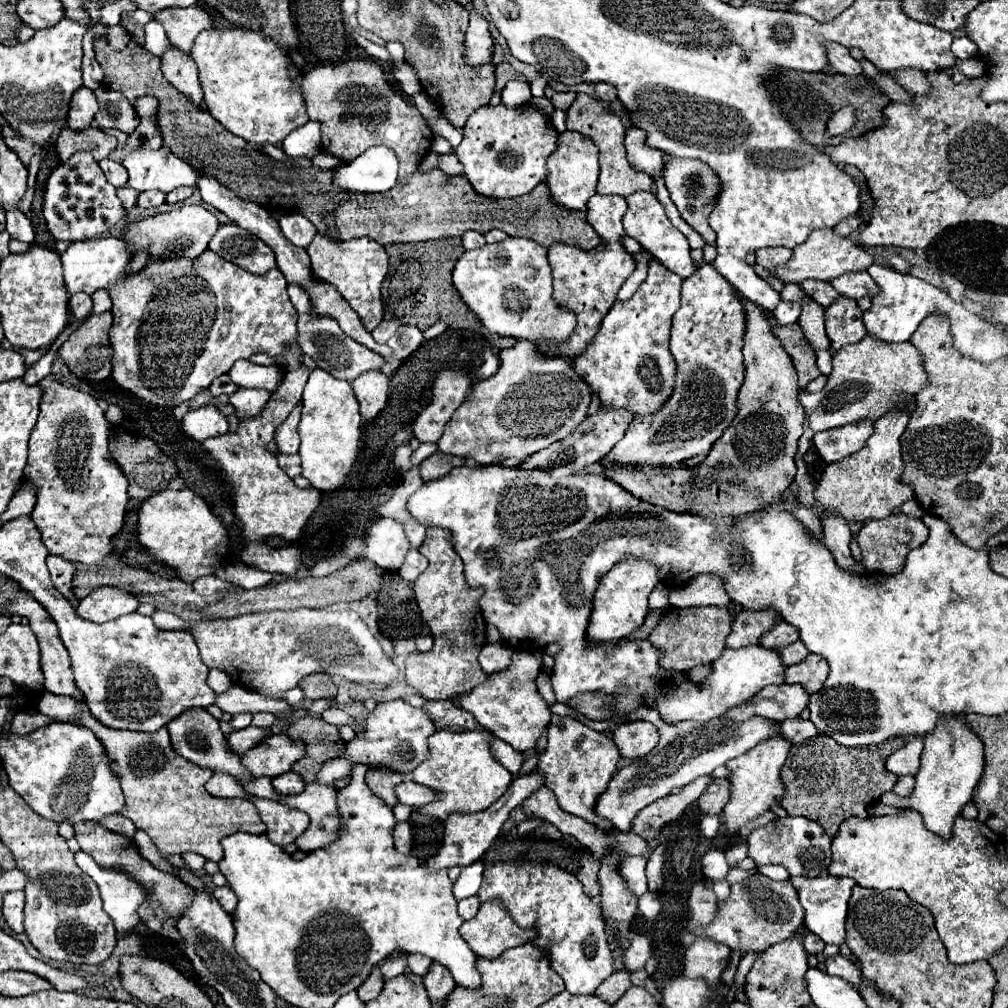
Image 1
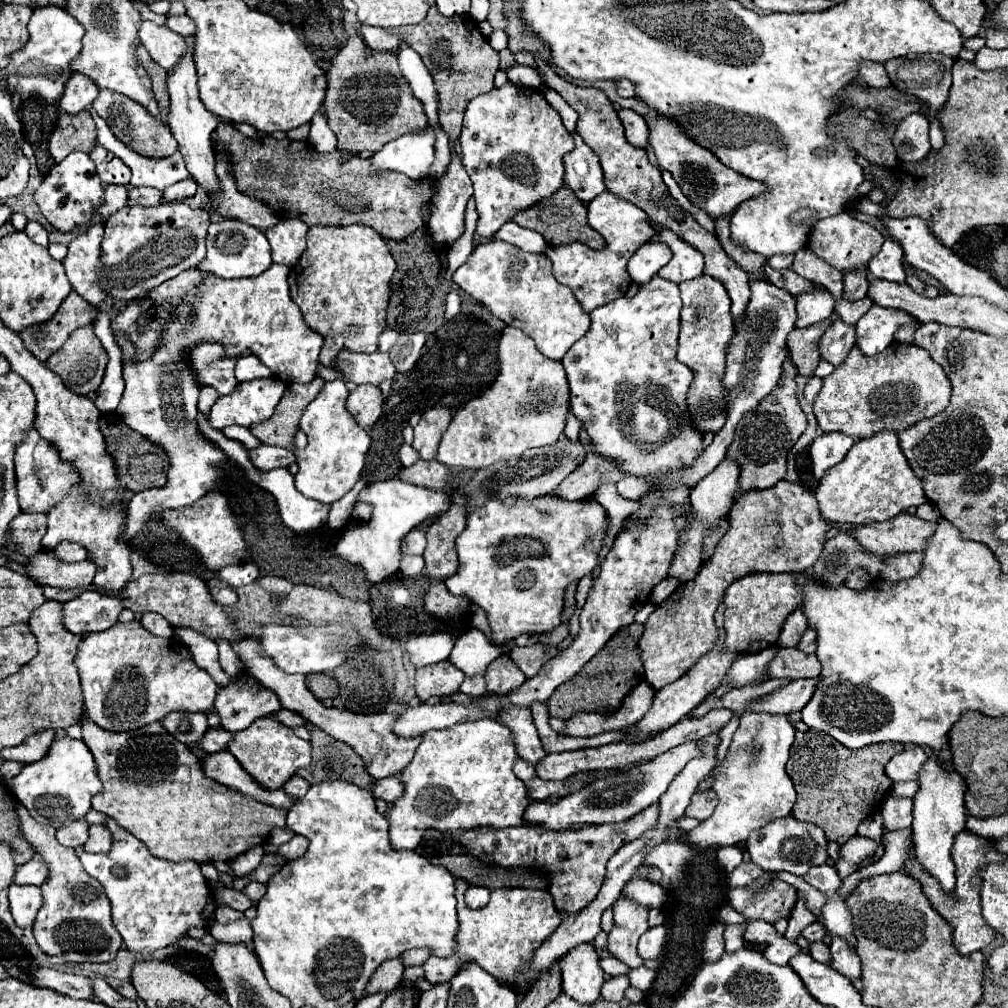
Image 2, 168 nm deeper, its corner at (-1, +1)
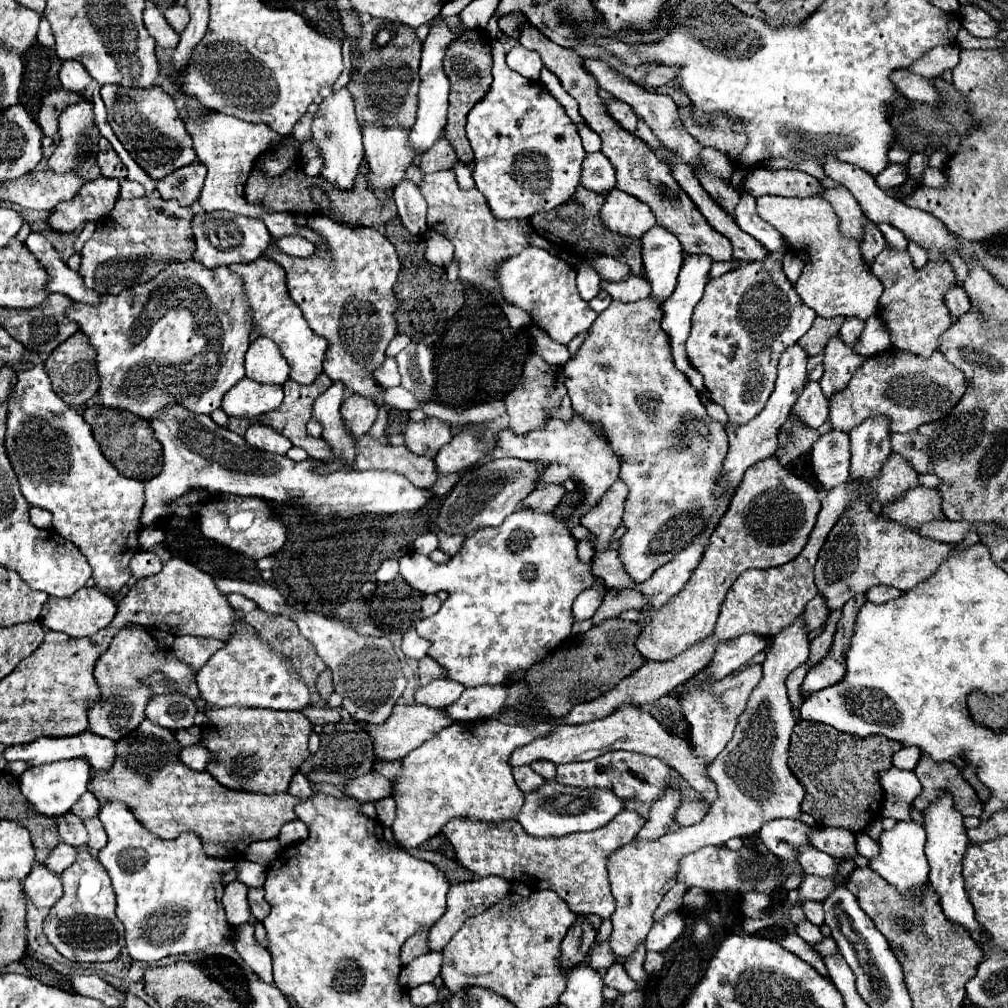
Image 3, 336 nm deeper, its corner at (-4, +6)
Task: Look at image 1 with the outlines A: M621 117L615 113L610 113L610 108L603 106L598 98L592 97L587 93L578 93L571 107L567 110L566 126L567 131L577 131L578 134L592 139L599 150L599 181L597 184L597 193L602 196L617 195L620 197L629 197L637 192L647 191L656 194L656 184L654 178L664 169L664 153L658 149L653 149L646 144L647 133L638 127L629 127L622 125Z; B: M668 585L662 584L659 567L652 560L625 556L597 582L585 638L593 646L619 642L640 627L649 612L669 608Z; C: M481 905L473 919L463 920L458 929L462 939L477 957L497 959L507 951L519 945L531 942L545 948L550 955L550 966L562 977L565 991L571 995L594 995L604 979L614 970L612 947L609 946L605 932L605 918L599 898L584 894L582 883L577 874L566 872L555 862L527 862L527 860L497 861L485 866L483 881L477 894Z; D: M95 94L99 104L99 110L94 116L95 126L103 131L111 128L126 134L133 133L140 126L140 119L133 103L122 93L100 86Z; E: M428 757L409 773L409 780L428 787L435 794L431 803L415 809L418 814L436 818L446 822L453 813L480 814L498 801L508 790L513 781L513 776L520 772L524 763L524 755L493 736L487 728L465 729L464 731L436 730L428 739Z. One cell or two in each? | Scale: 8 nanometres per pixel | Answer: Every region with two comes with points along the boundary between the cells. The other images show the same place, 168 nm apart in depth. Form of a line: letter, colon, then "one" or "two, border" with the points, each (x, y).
A: two, border (627, 129), (623, 144), (628, 162), (634, 168), (647, 172), (653, 178)
B: two, border (660, 582), (648, 595), (647, 606), (649, 611)
C: two, border (481, 902), (496, 897), (517, 924), (522, 928), (535, 930), (536, 934), (531, 942)
D: one
E: two, border (493, 736), (490, 747), (493, 750), (494, 757), (512, 776)

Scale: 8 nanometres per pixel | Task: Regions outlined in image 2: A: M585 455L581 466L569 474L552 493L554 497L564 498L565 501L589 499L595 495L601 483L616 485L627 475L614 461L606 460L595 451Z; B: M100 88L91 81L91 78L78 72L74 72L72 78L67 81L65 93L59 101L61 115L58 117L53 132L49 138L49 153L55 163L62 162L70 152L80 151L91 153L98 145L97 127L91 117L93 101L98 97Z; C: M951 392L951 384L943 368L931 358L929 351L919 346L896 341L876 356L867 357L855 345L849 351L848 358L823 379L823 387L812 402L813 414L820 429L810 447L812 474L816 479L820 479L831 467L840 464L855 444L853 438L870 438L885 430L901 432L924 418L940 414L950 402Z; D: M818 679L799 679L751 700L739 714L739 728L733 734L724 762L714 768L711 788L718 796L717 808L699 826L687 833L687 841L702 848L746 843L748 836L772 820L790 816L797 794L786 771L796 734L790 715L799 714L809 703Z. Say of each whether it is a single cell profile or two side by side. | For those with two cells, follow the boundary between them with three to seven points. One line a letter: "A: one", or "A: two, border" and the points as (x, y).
A: one
B: two, border (89, 111), (82, 110), (76, 114), (61, 112)
C: two, border (819, 432), (842, 432), (852, 438)
D: two, border (741, 717), (746, 711), (779, 713), (789, 717)

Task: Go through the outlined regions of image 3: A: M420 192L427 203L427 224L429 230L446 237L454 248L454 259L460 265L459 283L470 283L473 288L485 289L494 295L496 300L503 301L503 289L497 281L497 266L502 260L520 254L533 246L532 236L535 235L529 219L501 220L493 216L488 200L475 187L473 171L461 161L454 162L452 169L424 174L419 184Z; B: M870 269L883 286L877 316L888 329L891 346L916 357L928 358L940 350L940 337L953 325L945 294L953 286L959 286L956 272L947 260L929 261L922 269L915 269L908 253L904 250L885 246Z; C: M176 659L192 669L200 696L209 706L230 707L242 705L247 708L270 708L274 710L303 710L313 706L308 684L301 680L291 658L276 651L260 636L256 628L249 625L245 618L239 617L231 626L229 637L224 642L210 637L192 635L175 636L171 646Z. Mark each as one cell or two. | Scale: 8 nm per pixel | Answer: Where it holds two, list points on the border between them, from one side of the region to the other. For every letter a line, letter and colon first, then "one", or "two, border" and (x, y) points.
A: two, border (450, 170), (454, 173), (457, 183), (462, 188), (474, 186)
B: one
C: two, border (223, 642), (199, 668), (197, 674)

